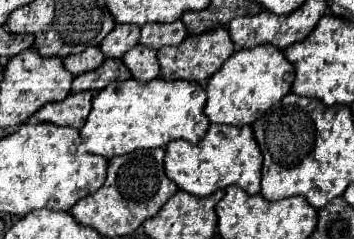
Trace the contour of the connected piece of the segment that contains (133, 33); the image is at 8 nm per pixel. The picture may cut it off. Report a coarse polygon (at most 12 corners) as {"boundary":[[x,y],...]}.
{"boundary":[[116,23],[100,49],[122,57],[140,39],[140,27]]}

